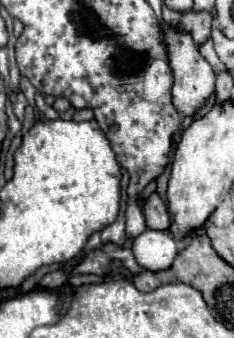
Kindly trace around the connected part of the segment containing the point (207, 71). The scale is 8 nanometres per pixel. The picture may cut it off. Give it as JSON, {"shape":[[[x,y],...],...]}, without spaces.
{"shape":[[[169,26],[169,30],[163,30],[163,42],[167,46],[169,66],[171,66],[173,76],[175,76],[173,90],[171,90],[173,106],[181,116],[193,116],[207,102],[207,98],[213,94],[213,90],[215,90],[215,72],[207,64],[207,60],[203,60],[203,56],[199,54],[197,44],[193,42],[193,38],[187,32],[181,32],[175,26]]]}

